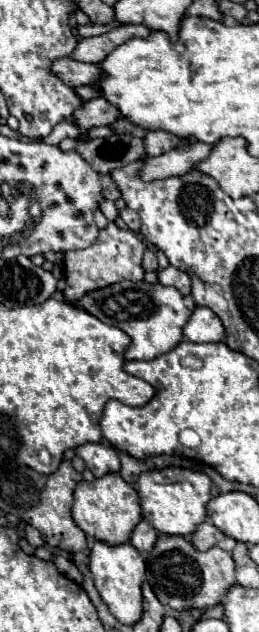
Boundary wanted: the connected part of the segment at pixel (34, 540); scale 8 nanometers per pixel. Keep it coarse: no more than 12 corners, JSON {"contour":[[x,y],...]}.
{"contour":[[26,525],[25,538],[34,548],[42,547],[45,541],[37,529]]}

